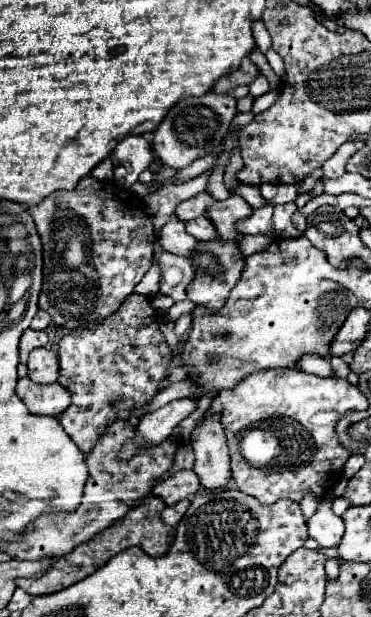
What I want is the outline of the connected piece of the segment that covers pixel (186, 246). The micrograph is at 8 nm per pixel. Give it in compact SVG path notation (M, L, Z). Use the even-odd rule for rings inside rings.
M172 215L160 231L160 245L168 253L190 257L192 249L196 245L196 239L192 235L188 235L184 231L184 223L176 215Z

